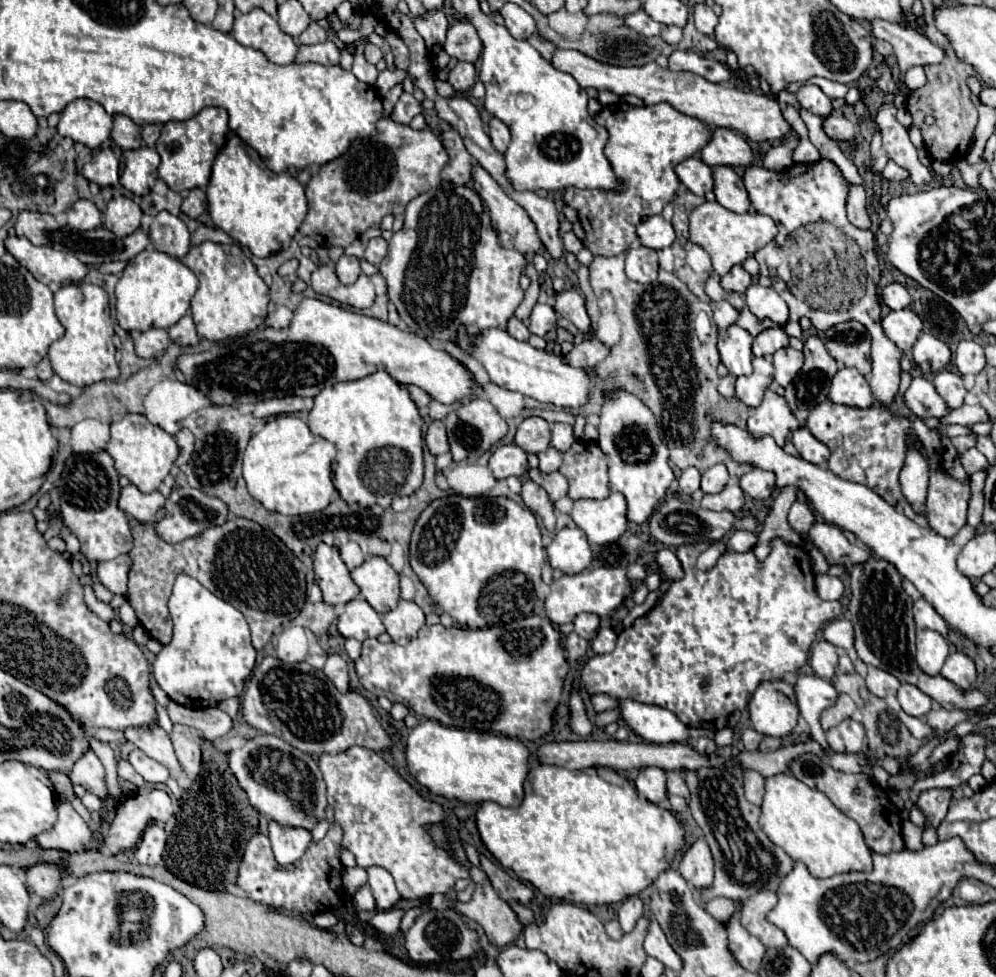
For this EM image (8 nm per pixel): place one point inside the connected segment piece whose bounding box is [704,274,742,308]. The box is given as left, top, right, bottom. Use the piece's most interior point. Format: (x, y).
(713, 289)

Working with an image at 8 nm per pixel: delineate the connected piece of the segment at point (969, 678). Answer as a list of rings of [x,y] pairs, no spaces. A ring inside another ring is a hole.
[[[952,652],[948,660],[944,662],[944,668],[940,672],[944,678],[954,682],[958,688],[968,690],[972,688],[976,680],[976,664],[974,660],[964,652]]]

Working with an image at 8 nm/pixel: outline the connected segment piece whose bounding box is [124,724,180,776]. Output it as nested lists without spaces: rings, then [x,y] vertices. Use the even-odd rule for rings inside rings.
[[[156,724],[152,728],[128,728],[126,740],[138,746],[142,752],[146,752],[150,758],[166,764],[172,772],[172,776],[178,776],[180,764],[174,756],[174,748],[170,744],[170,736]]]

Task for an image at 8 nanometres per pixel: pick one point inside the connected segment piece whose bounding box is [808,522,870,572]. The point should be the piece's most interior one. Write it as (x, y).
(828, 538)

